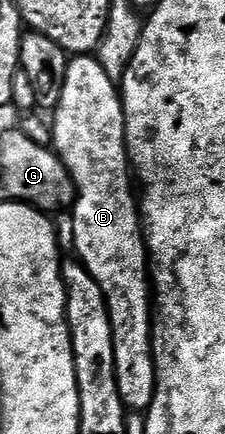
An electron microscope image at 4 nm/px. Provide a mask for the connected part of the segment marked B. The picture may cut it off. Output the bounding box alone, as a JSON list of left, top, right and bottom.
[52,56,156,412]

